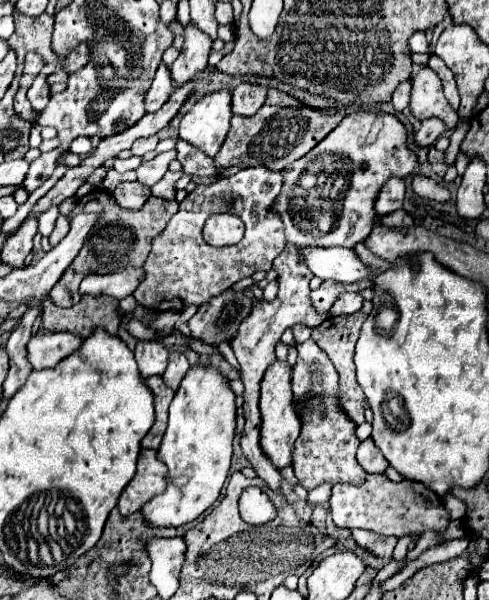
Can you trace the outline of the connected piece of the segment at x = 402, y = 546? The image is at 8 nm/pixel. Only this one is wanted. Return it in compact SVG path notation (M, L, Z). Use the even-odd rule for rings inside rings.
M409 535L399 538L398 543L393 552L393 558L397 561L403 561L406 558L406 555L409 551L408 546L411 541L419 538L417 535Z

